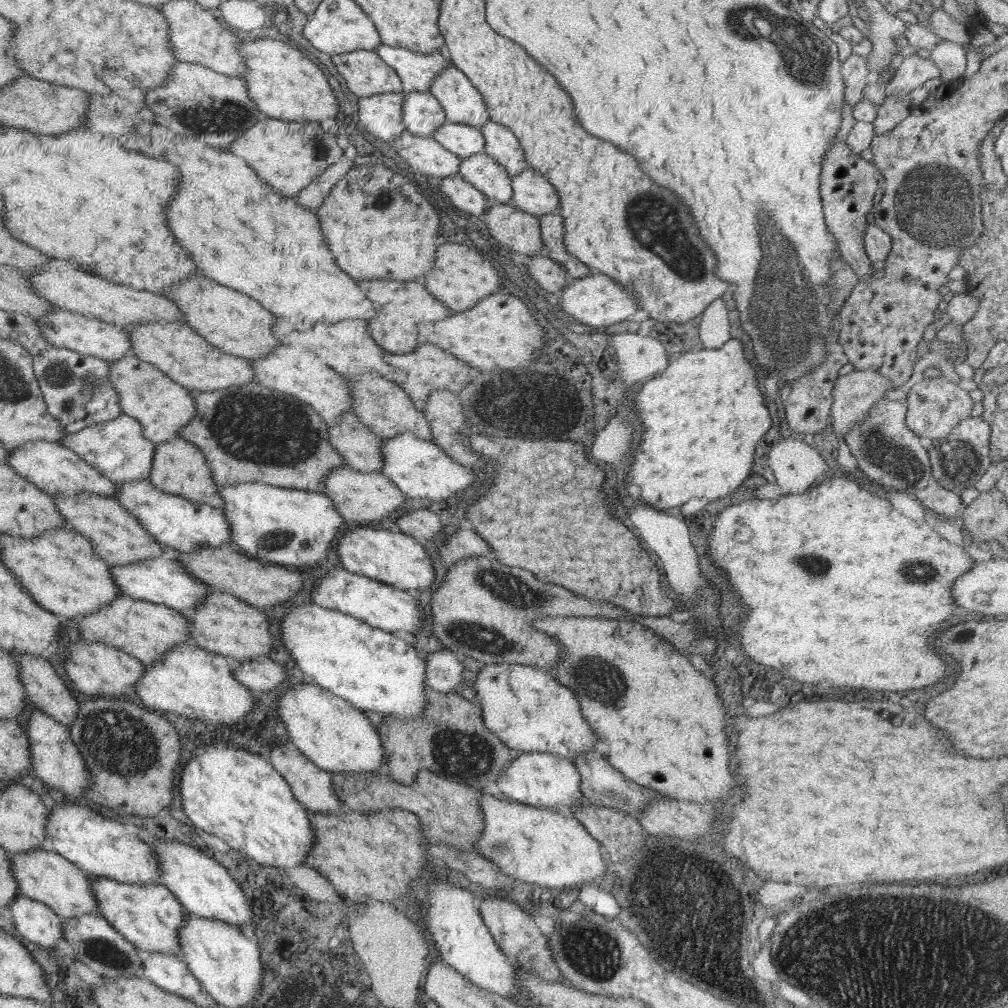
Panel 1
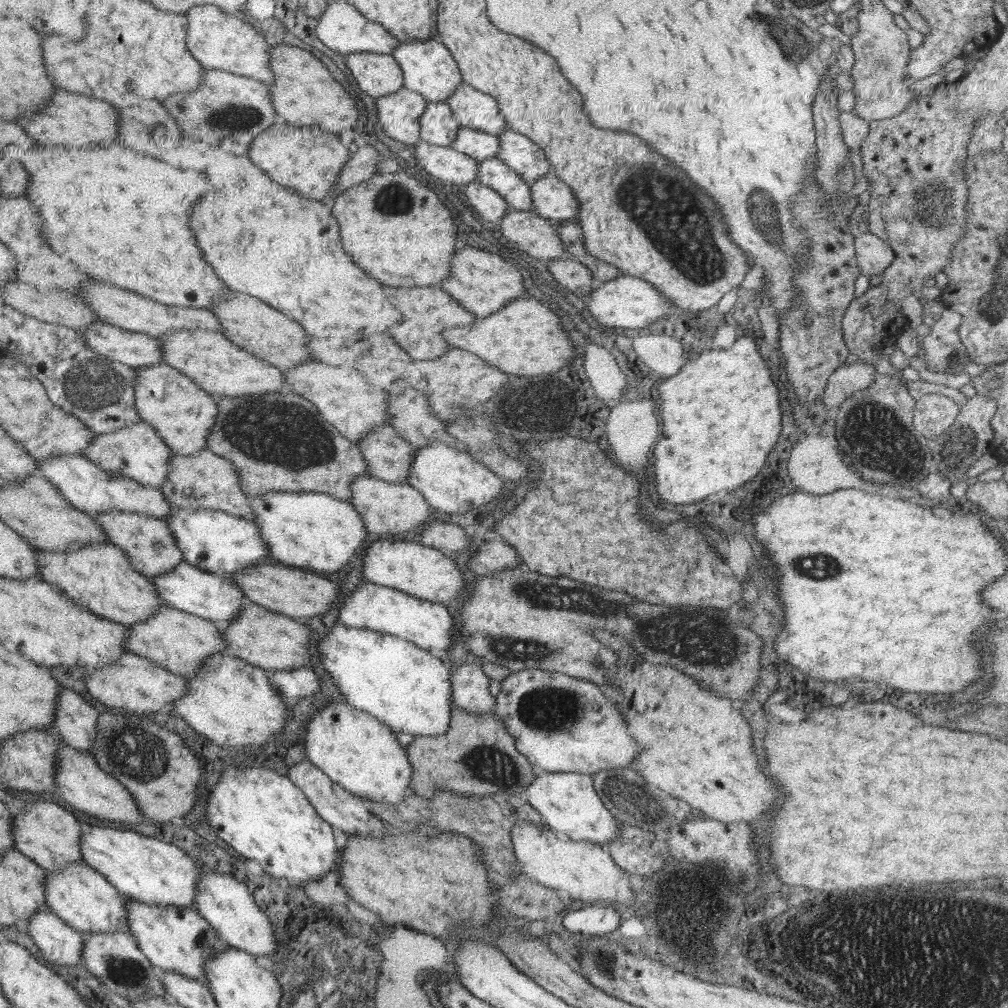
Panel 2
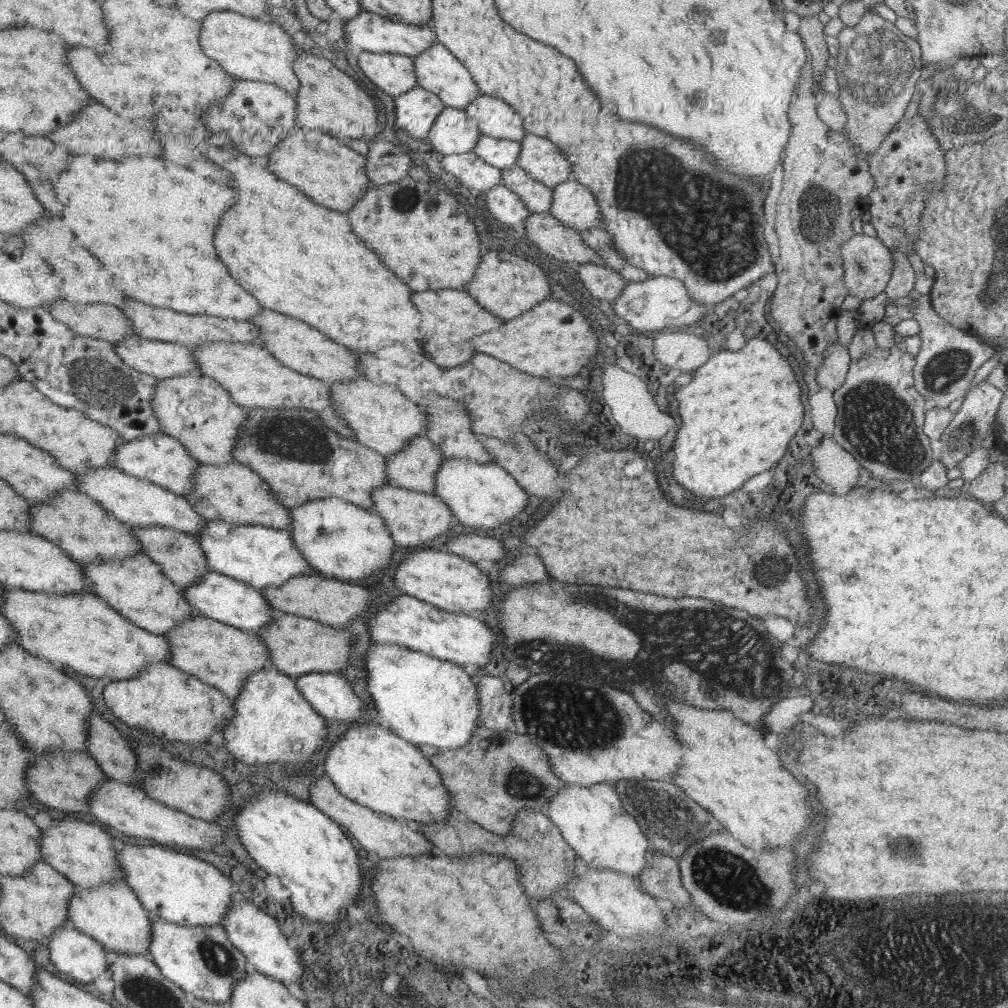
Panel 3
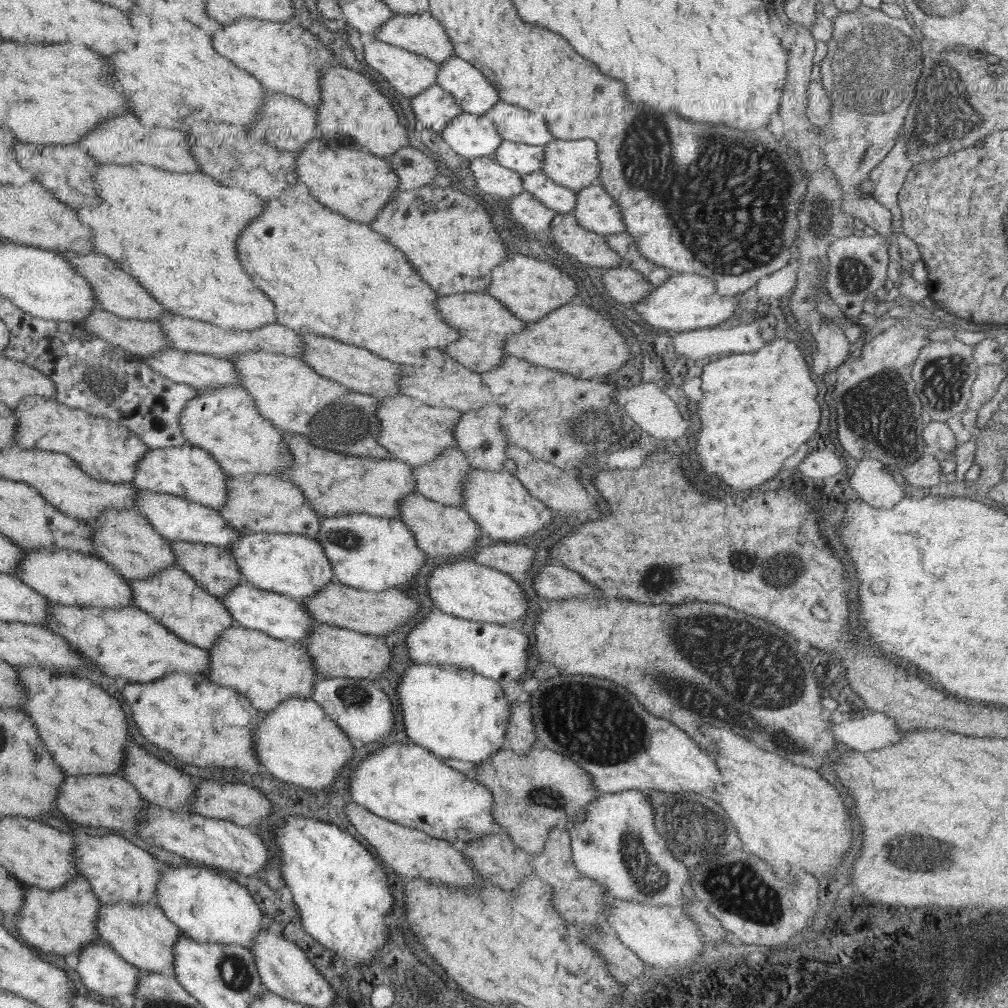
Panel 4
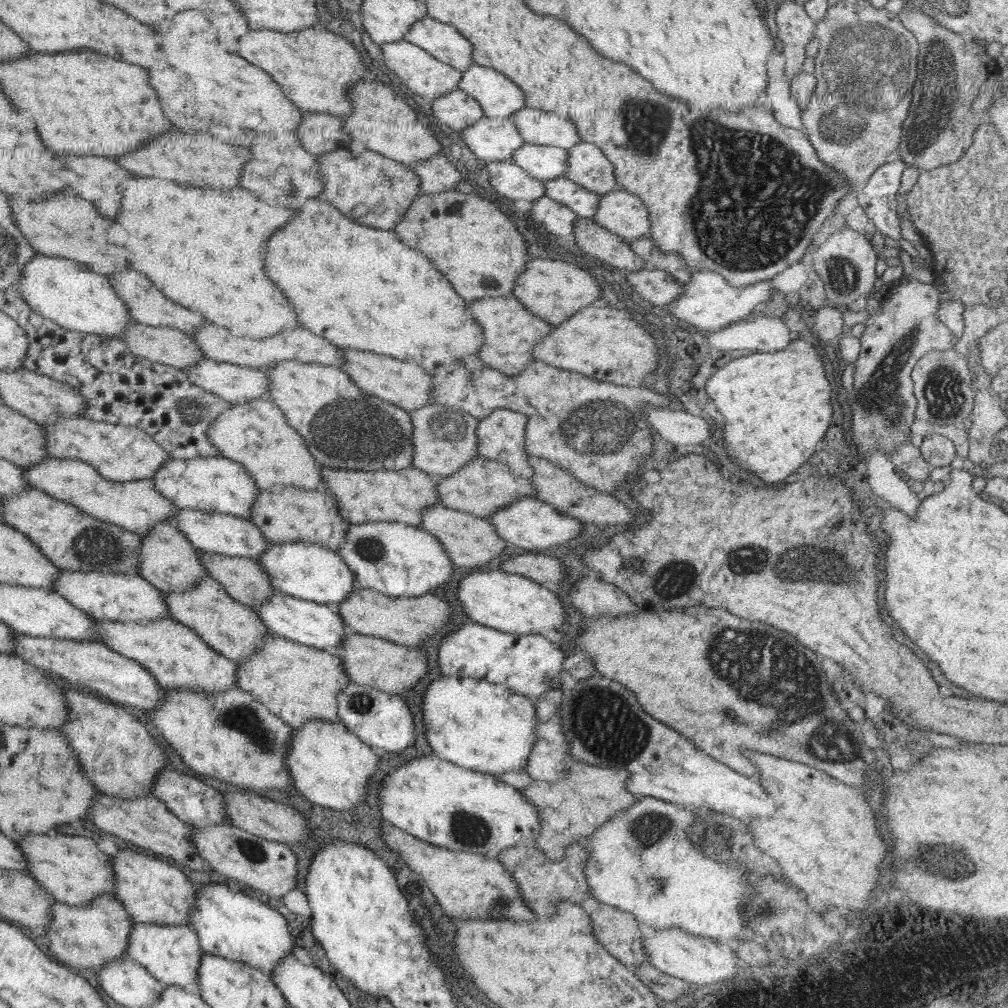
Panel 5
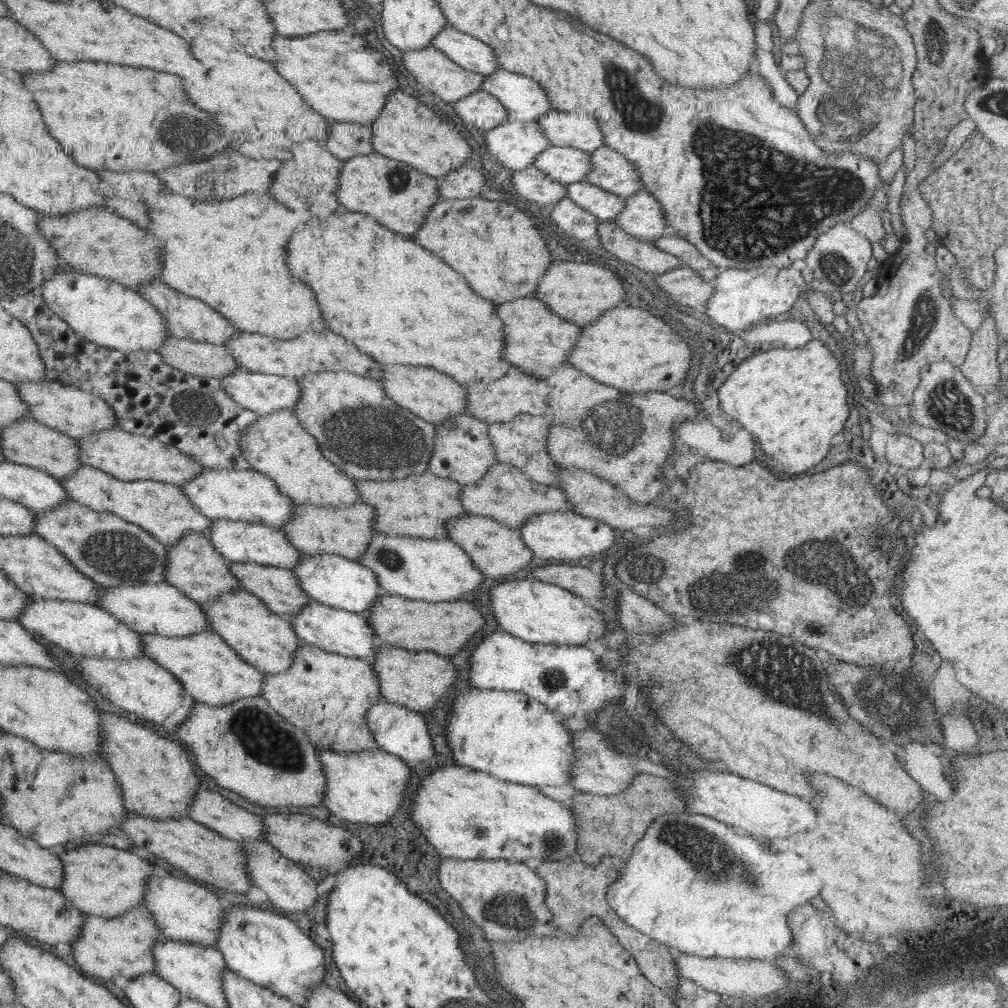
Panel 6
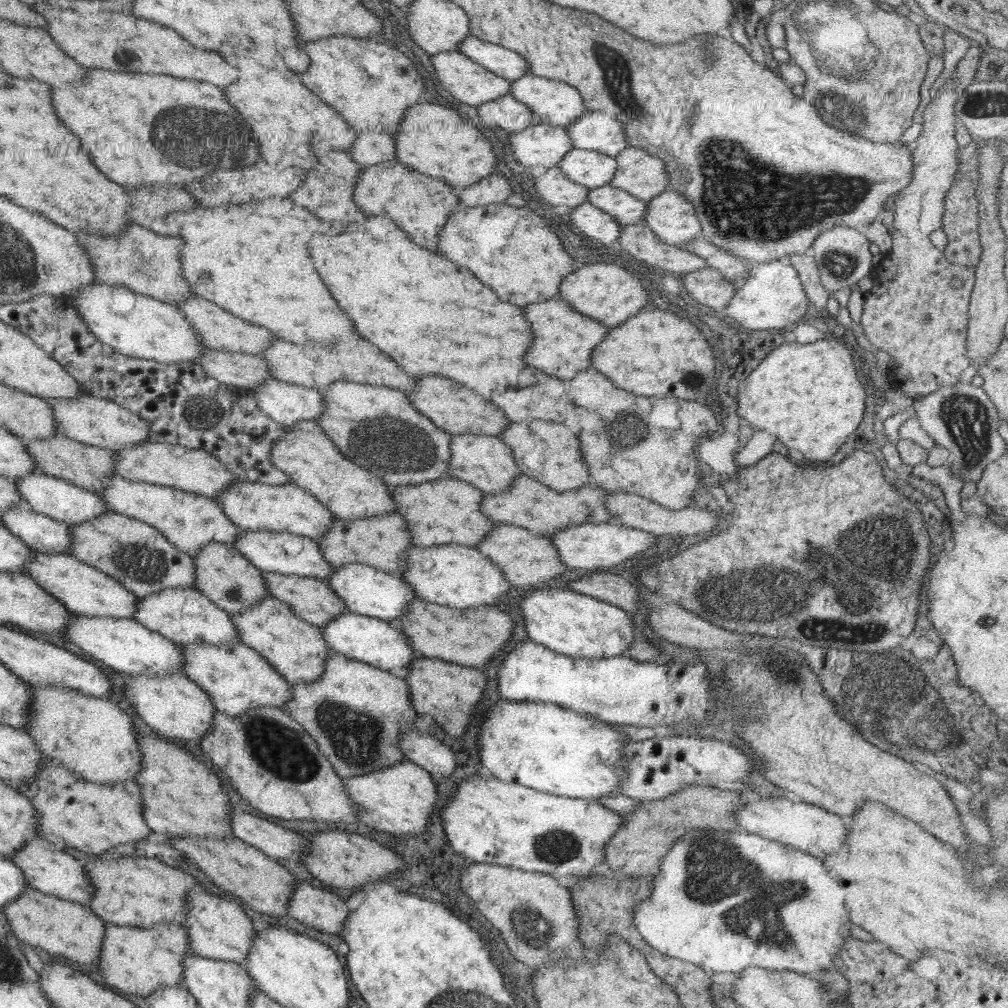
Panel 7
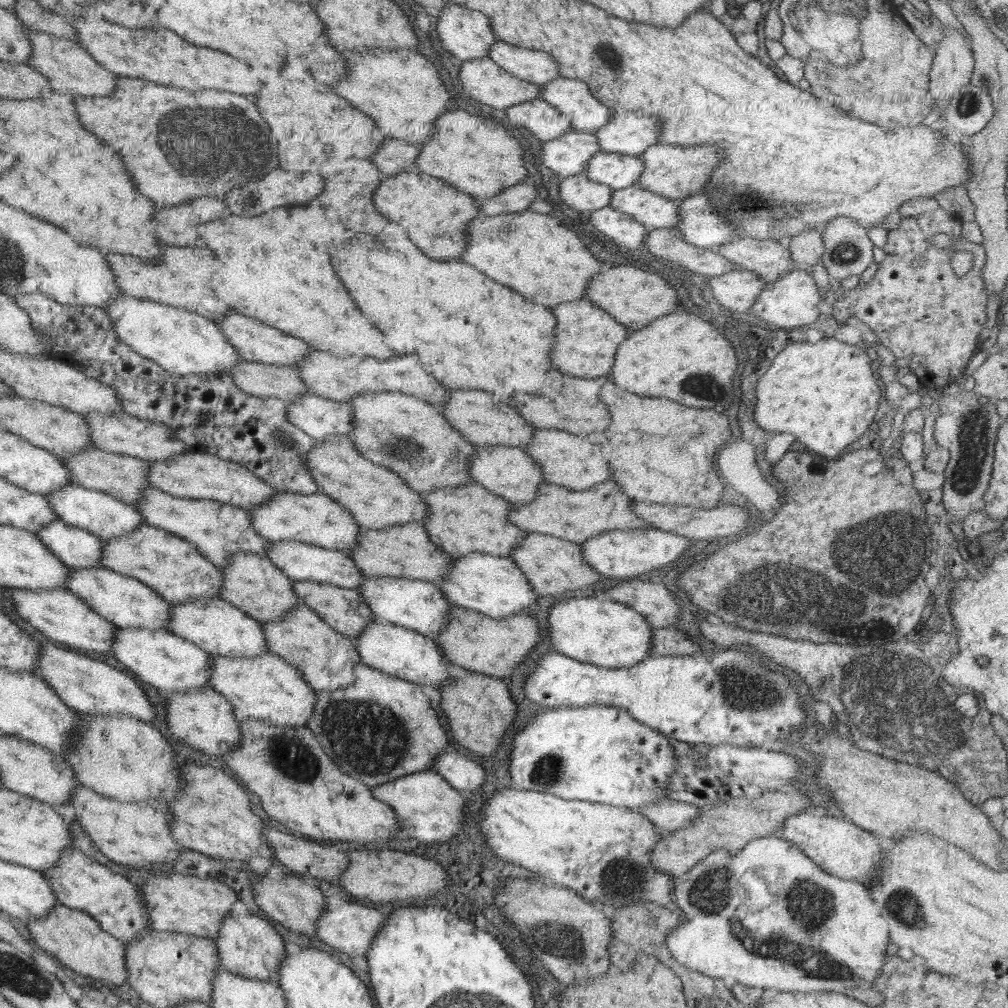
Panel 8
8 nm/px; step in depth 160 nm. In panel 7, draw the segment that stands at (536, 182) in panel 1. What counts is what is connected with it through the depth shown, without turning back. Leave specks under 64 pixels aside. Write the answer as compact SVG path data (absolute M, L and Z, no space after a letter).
M665 190L647 203L642 222L661 242L681 247L701 238L701 225L694 214L694 206L679 194Z

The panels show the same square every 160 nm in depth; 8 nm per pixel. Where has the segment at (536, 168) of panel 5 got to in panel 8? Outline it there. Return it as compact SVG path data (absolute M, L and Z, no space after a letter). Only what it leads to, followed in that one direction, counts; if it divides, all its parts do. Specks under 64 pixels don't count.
M599 151L587 161L583 174L615 191L635 184L642 172L643 164L637 157Z

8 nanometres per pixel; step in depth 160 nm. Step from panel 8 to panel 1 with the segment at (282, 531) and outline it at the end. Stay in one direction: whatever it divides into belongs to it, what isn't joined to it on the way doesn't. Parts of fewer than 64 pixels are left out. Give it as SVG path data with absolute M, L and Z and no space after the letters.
M119 415L110 421L89 425L77 432L65 434L59 444L78 454L90 467L114 483L137 482L150 476L153 464L154 443L142 434L137 419Z

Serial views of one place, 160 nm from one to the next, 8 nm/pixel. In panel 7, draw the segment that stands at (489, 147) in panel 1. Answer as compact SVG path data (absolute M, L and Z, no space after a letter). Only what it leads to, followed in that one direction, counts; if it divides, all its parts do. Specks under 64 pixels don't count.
M637 147L623 148L615 154L615 172L610 184L631 197L651 201L668 188L668 171L659 158Z

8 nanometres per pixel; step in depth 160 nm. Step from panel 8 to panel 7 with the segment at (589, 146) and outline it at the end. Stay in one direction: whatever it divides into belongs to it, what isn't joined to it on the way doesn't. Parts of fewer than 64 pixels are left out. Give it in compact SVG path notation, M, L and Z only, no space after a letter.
M541 122L519 132L509 133L508 138L509 150L515 162L528 168L556 168L563 154L571 150L571 140L565 134L565 127Z

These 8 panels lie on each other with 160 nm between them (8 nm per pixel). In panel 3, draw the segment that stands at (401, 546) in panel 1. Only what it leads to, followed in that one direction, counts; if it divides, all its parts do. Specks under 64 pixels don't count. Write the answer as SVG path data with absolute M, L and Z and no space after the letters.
M419 548L407 553L394 573L395 586L405 595L418 598L440 610L479 616L493 604L489 578L479 571L475 563L444 550Z

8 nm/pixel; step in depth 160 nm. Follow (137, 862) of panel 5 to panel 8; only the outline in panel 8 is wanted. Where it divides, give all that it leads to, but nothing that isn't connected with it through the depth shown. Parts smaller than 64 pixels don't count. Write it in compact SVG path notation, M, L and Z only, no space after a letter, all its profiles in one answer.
M230 913L222 919L213 942L218 947L219 962L224 970L245 978L275 982L278 980L280 964L286 958L285 947L279 936L273 926L267 923L266 918Z

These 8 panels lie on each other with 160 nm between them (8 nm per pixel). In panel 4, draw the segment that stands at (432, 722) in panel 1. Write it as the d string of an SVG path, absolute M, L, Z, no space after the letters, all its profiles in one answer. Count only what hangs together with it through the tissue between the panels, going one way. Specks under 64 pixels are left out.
M540 744L529 747L527 756L517 755L507 746L480 765L472 779L484 784L492 794L492 817L503 834L527 853L539 852L546 844L548 832L563 820L584 818L586 804L599 795L579 765L561 754L544 749Z

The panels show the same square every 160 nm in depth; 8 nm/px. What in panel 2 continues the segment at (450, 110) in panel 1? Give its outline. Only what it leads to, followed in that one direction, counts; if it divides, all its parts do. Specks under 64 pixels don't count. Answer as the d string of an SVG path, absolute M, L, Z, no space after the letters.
M462 82L448 95L445 102L459 127L469 127L496 137L506 129L506 122L499 114L497 101L468 84Z

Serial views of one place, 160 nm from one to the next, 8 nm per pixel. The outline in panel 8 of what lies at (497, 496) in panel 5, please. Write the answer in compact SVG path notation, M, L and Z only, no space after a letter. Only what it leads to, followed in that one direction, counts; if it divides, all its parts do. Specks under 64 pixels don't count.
M607 480L580 491L542 483L531 502L512 504L508 519L521 530L545 534L582 544L588 538L606 530L635 529L645 526L645 522L632 513L630 499L614 482Z

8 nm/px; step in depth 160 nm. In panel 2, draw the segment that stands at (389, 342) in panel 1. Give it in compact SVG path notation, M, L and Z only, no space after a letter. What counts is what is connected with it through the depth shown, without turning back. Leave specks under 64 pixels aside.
M423 286L423 288L407 288L407 290L395 290L394 302L403 302L403 306L398 304L399 308L403 308L403 316L407 322L400 322L399 326L391 328L391 336L395 338L395 342L399 344L411 358L415 360L433 360L445 354L450 348L446 342L443 342L442 331L445 329L459 328L471 324L477 318L468 310L465 310L450 294L444 292L443 289L433 288L433 286Z

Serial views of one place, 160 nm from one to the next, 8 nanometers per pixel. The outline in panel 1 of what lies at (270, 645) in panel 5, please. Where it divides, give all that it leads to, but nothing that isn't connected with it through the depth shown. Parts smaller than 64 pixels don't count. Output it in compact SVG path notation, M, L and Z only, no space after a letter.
M121 594L109 604L89 615L82 615L77 627L81 640L113 646L140 663L161 659L161 655L176 645L189 644L190 624L179 611L155 603L132 599Z

